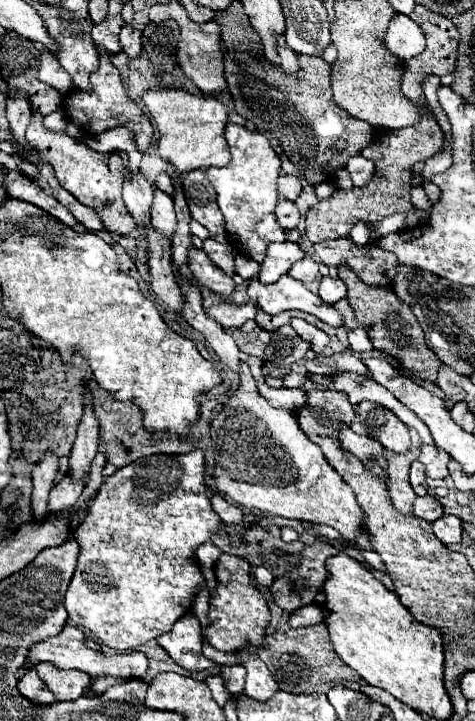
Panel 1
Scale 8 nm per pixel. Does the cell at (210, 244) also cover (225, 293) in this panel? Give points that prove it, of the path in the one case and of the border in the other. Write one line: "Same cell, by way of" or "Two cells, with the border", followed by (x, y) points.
Two cells, with the border (202, 249), (214, 265), (217, 265), (232, 278)

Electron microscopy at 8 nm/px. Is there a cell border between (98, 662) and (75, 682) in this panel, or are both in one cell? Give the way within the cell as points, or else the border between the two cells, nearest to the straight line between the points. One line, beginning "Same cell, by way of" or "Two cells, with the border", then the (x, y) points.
Two cells, with the border (35, 666), (38, 663), (50, 662), (51, 664), (54, 664), (58, 669), (75, 669), (79, 672), (87, 673), (91, 677), (91, 680)

